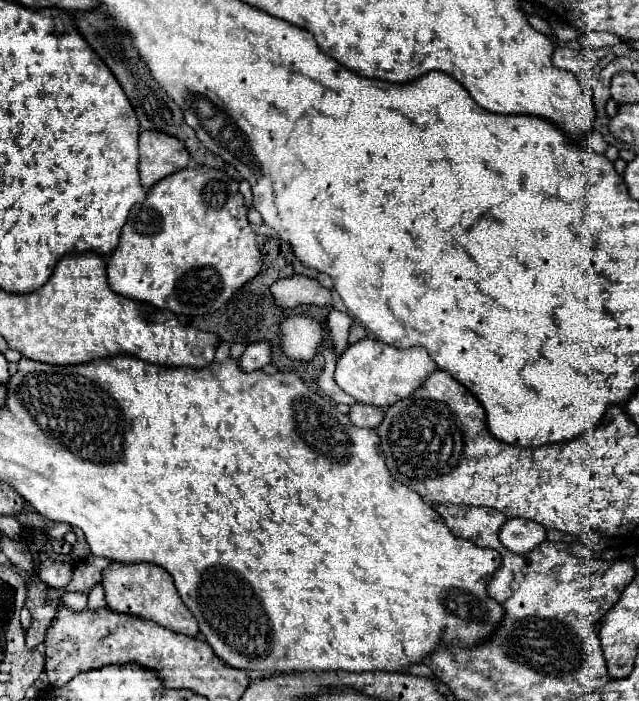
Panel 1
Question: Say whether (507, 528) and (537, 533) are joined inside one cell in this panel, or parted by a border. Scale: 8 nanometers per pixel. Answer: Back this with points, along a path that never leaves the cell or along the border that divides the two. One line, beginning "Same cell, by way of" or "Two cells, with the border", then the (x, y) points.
Same cell, by way of (525, 531)

